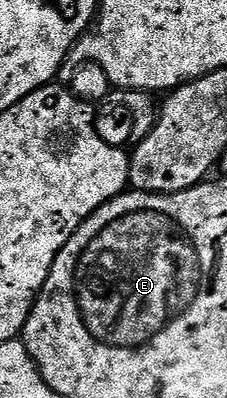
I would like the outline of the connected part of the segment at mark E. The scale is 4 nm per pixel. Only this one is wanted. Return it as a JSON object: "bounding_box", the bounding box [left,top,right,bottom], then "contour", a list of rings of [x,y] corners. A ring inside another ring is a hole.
{"bounding_box":[75,209,185,349],"contour":[[[142,209],[117,219],[117,223],[109,223],[109,227],[105,227],[105,231],[101,231],[101,235],[97,235],[97,239],[93,239],[93,243],[89,243],[89,247],[83,253],[83,257],[75,269],[75,295],[79,299],[79,310],[84,323],[89,327],[92,335],[101,343],[119,345],[122,349],[137,349],[144,345],[146,341],[153,340],[162,331],[163,326],[167,324],[169,320],[169,302],[176,280],[181,272],[181,262],[185,257],[185,248],[183,249],[181,242],[167,241],[167,225],[169,226],[169,219],[163,213],[158,213],[152,209]]]}

